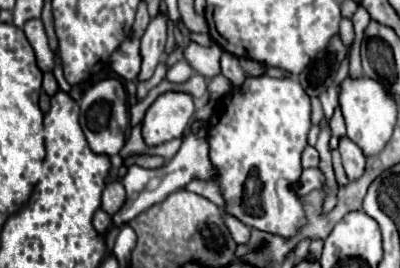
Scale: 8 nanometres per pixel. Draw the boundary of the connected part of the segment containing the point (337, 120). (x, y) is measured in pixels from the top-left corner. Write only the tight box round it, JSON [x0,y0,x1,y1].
[329,108,345,150]

